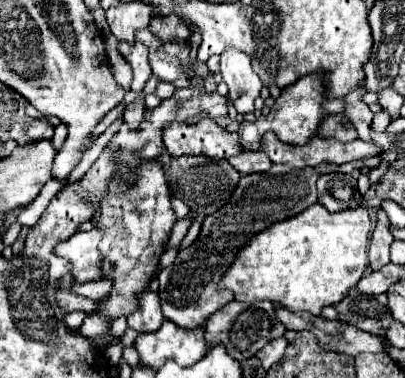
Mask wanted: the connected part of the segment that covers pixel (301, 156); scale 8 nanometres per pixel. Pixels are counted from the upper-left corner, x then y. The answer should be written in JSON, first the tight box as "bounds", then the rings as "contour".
{"bounds":[262,133,382,169],"contour":[[[266,133],[262,151],[270,157],[272,163],[286,163],[296,169],[304,167],[316,167],[322,161],[344,165],[356,159],[368,159],[382,153],[382,149],[374,143],[366,143],[362,139],[356,139],[352,143],[340,143],[336,139],[310,139],[306,145],[286,145],[280,143],[274,135]]]}

